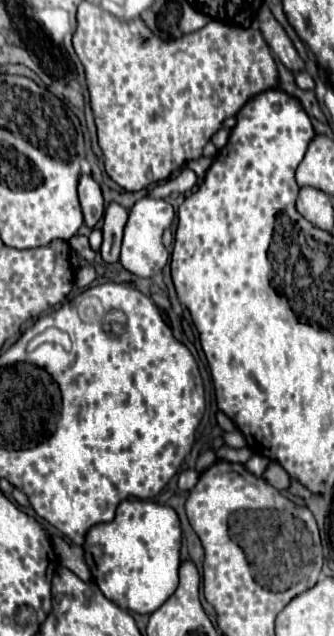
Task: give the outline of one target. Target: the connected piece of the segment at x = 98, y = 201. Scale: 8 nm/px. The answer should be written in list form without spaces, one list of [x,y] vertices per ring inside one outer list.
[[[81,174],[79,176],[79,184],[77,184],[77,192],[79,192],[79,202],[81,202],[81,208],[83,208],[85,224],[89,228],[93,228],[97,224],[97,220],[103,216],[101,188],[91,176]]]

